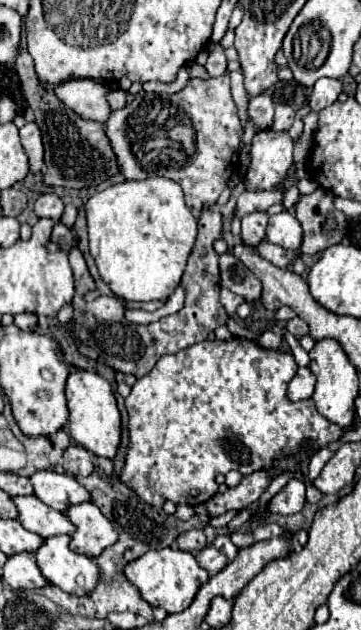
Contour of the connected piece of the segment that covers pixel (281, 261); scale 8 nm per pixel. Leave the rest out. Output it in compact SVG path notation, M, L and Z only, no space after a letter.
M265 241L263 245L259 245L257 251L259 251L261 257L265 257L267 261L271 261L277 267L289 267L301 255L299 251L287 251L283 247L279 247L279 245L271 245L269 241Z

